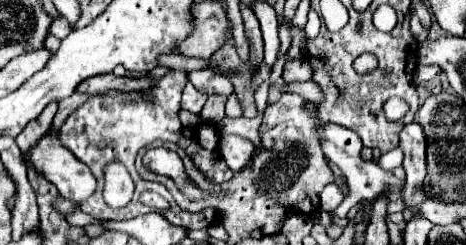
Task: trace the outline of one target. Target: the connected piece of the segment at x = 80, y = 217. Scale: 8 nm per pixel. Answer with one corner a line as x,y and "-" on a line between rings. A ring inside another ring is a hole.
74,211
74,213
72,213
70,217
66,217
66,219
68,219
70,225
80,225
80,227
84,227
84,225
88,225
88,223
98,223
98,219
86,215
84,211

